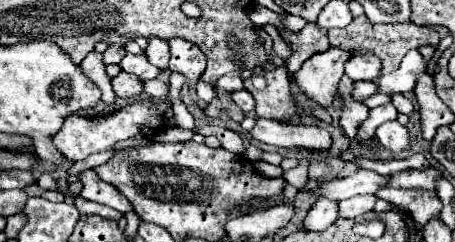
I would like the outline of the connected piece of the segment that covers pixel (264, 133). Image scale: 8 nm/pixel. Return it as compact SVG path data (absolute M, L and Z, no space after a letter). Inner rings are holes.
M259 118L251 136L259 142L277 146L277 148L313 148L313 150L329 150L333 140L325 128L319 126L303 126L303 124L283 124L275 120Z

